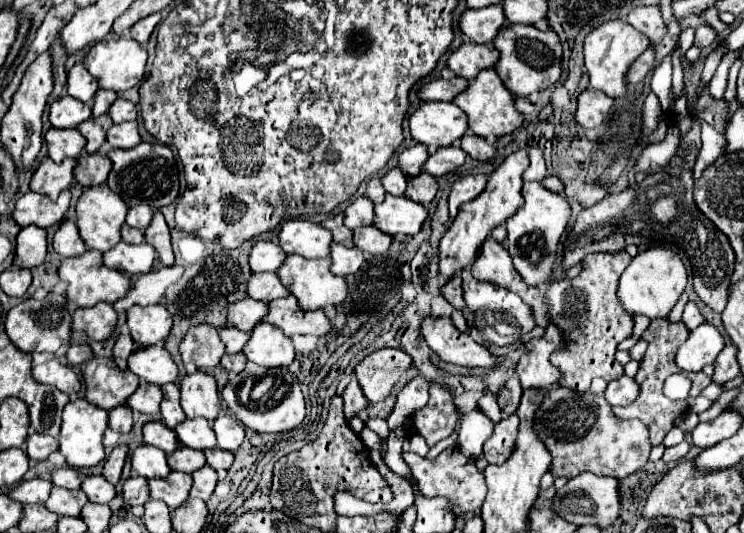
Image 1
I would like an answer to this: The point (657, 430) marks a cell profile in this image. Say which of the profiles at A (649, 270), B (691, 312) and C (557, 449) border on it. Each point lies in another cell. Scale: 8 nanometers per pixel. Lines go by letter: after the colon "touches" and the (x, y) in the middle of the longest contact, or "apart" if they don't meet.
A: touches (659, 317)
B: touches (684, 324)
C: touches (637, 419)

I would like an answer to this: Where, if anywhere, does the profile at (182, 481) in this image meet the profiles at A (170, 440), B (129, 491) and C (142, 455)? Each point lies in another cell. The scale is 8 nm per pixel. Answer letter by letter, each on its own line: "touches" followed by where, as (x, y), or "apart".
A: apart
B: touches (148, 488)
C: touches (159, 477)

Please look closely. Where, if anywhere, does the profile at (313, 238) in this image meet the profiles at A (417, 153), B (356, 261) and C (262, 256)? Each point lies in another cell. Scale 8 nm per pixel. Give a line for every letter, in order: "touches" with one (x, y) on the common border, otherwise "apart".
A: apart
B: touches (329, 248)
C: touches (281, 246)

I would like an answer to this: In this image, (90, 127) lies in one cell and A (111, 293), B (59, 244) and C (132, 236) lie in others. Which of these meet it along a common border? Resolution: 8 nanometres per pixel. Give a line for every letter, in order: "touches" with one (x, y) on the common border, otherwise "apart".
A: apart
B: apart
C: apart

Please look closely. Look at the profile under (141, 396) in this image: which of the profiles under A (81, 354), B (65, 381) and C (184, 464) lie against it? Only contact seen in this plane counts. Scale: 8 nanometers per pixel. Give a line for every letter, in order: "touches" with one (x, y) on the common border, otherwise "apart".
A: apart
B: apart
C: apart

